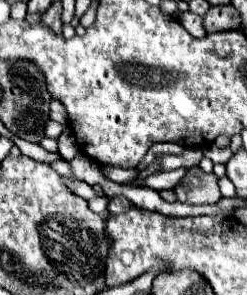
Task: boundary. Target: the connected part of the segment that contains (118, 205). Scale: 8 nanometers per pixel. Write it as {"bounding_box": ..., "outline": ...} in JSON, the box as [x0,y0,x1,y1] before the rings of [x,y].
{"bounding_box":[107,196,129,214],"outline":[[[113,196],[113,198],[109,198],[109,204],[107,204],[107,210],[111,212],[111,214],[123,214],[123,212],[127,212],[129,210],[129,200],[125,198],[125,196]]]}

